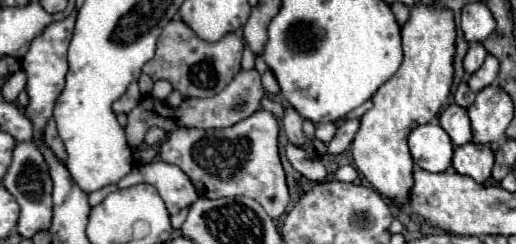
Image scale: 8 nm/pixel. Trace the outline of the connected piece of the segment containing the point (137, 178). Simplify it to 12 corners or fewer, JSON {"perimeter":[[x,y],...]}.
{"perimeter":[[161,160],[135,164],[119,188],[151,184],[169,214],[197,200],[191,178]]}

